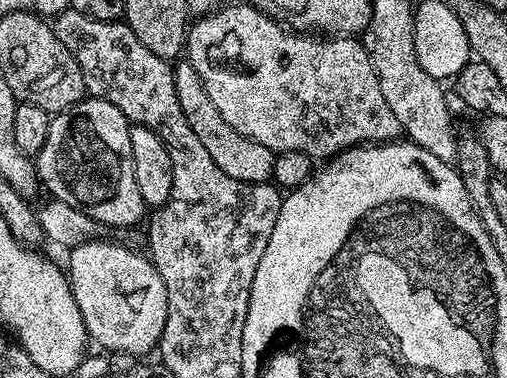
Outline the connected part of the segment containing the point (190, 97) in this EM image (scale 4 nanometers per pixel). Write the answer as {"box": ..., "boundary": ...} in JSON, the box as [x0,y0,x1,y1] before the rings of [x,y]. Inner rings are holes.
{"box":[173,59,275,185],"boundary":[[[181,59],[173,65],[173,78],[175,79],[175,95],[179,95],[179,107],[183,107],[183,116],[186,117],[191,131],[203,143],[203,147],[215,159],[215,163],[231,179],[239,179],[243,183],[259,185],[272,178],[272,167],[275,155],[263,143],[255,143],[255,139],[247,139],[247,135],[239,135],[223,115],[211,103],[211,95],[203,87],[203,79],[199,79],[199,71],[191,67],[187,59]]]}

